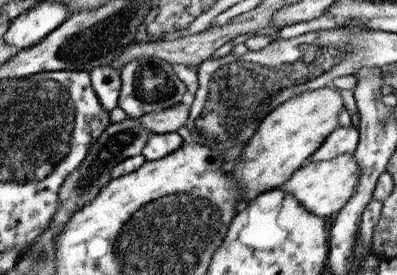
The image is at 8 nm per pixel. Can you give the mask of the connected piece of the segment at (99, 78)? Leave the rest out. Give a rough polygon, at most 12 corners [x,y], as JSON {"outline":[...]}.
{"outline":[[105,65],[89,72],[101,105],[117,108],[119,69]]}

